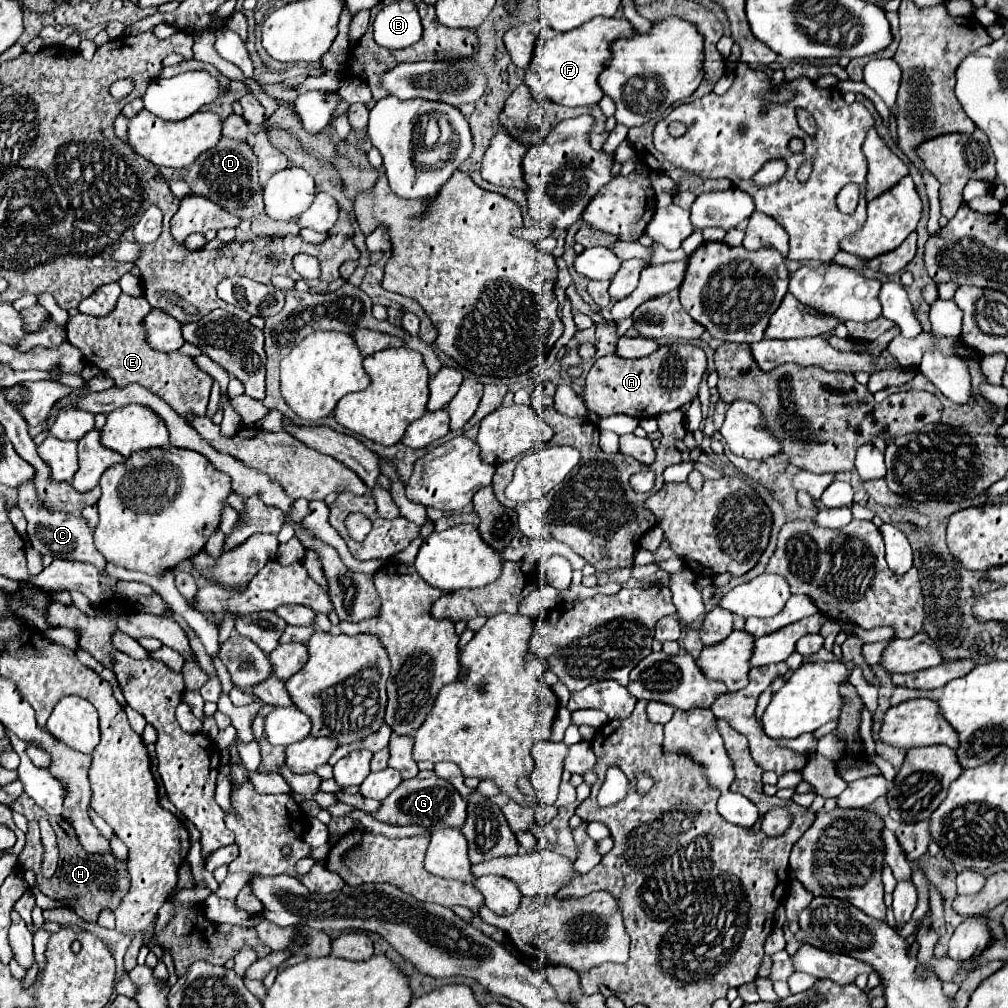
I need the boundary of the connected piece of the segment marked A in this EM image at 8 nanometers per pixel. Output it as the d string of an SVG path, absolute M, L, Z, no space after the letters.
M693 344L659 346L649 356L629 360L619 358L617 354L609 354L597 358L591 366L581 398L583 404L599 416L627 414L639 420L655 418L663 412L673 412L689 404L699 392L699 384L705 370L707 356L699 346Z

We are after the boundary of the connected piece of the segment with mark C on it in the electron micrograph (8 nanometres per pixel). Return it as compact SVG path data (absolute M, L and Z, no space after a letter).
M25 482L17 488L17 502L19 508L23 510L25 518L27 518L27 536L31 546L39 552L39 554L51 554L53 558L63 558L63 560L77 560L77 562L87 562L93 564L101 574L105 574L105 558L99 554L99 550L93 544L93 530L87 526L85 518L77 512L73 514L51 514L51 510L43 510L43 506L39 506L39 502L35 502L35 486L33 482Z

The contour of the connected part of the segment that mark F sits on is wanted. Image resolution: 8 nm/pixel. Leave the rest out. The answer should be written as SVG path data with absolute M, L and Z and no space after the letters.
M593 18L583 26L569 30L567 34L555 34L551 40L543 40L537 44L531 64L525 70L523 84L527 84L537 100L549 100L561 106L591 106L603 98L599 90L597 76L607 62L609 46L617 38L629 38L633 34L633 26L627 20L617 18Z

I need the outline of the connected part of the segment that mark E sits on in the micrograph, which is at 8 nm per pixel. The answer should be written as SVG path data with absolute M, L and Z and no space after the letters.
M121 294L119 306L107 318L91 318L85 314L69 317L65 326L66 337L85 354L89 364L109 374L119 388L141 384L163 398L179 416L187 414L187 410L191 410L193 414L205 414L211 392L211 376L203 372L191 356L183 356L179 352L157 352L147 344L143 320L149 312L151 306L143 296L133 298Z

